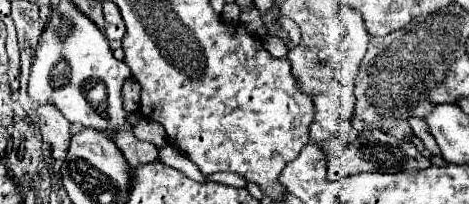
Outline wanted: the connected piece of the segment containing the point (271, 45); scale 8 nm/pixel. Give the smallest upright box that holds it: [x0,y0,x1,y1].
[263,36,287,58]

